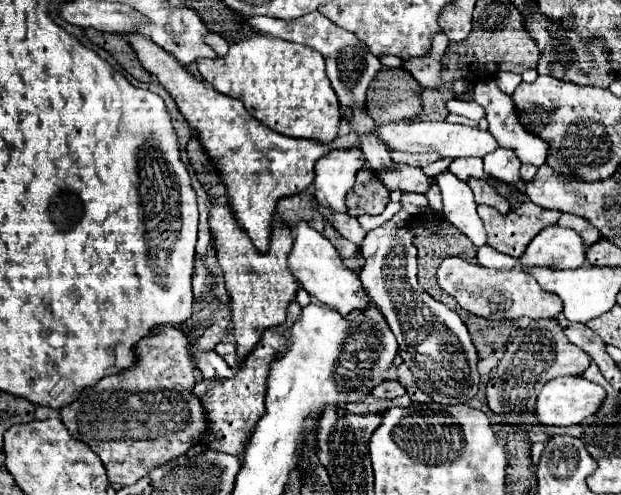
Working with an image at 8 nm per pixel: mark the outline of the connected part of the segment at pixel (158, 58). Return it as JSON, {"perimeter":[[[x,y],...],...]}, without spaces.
{"perimeter":[[[132,32],[128,34],[128,44],[136,52],[144,70],[150,72],[176,100],[178,110],[182,112],[190,128],[196,132],[202,148],[206,150],[208,158],[218,170],[220,180],[226,186],[228,204],[232,204],[230,208],[236,222],[250,236],[256,250],[262,254],[268,252],[270,246],[272,220],[278,200],[308,190],[314,182],[314,164],[318,158],[328,154],[328,150],[360,146],[354,132],[336,138],[332,144],[282,136],[254,120],[240,100],[228,98],[226,94],[214,90],[212,84],[192,76],[172,54],[164,52],[146,36]]]}

